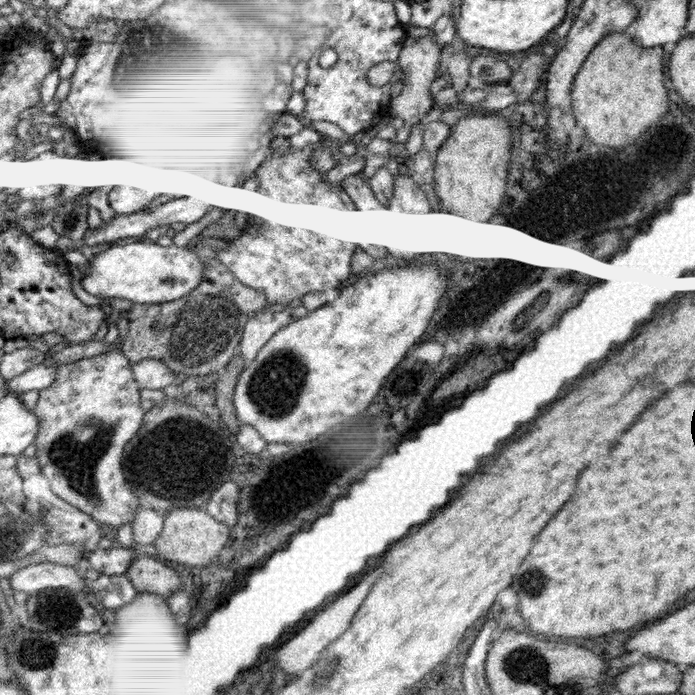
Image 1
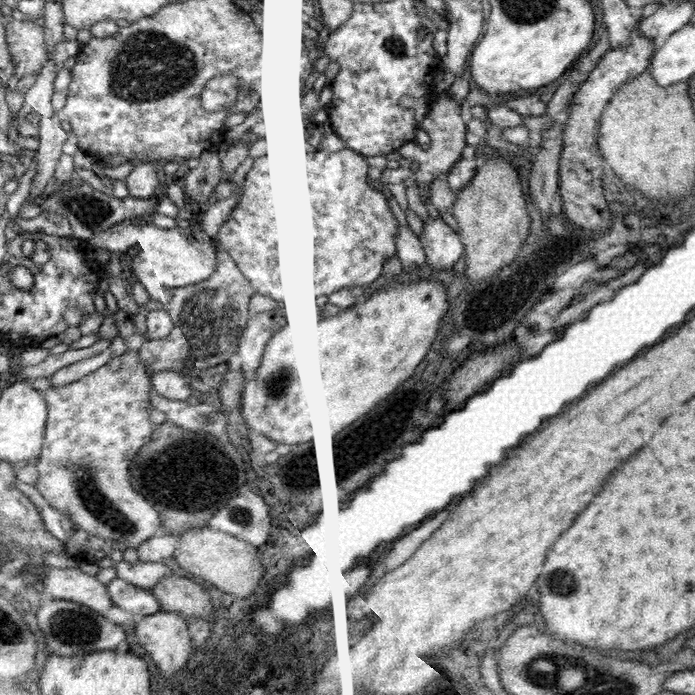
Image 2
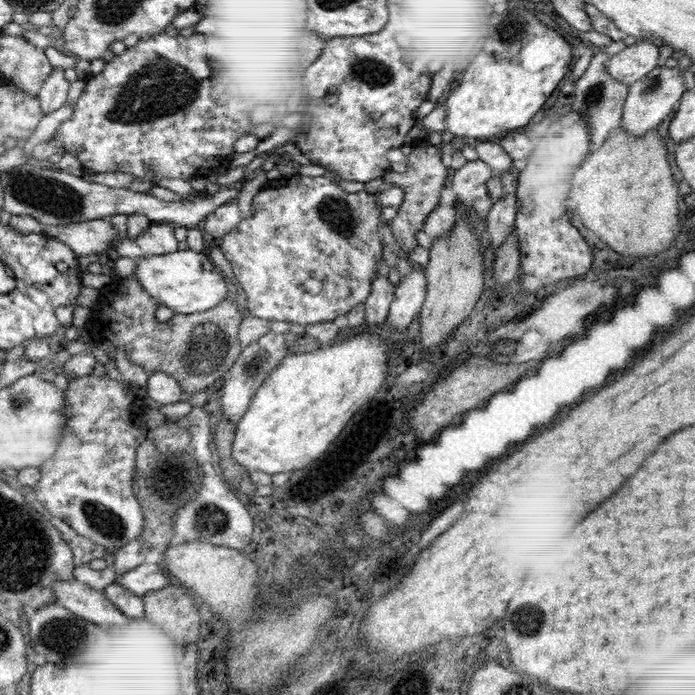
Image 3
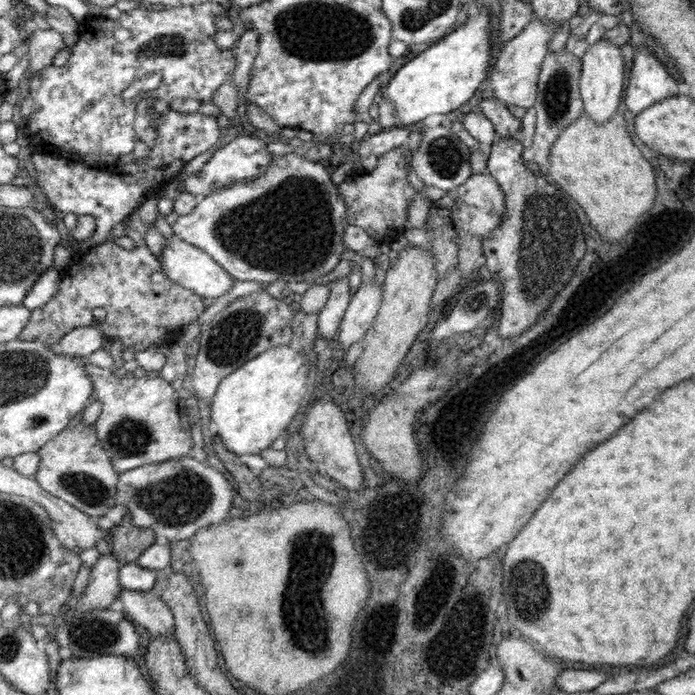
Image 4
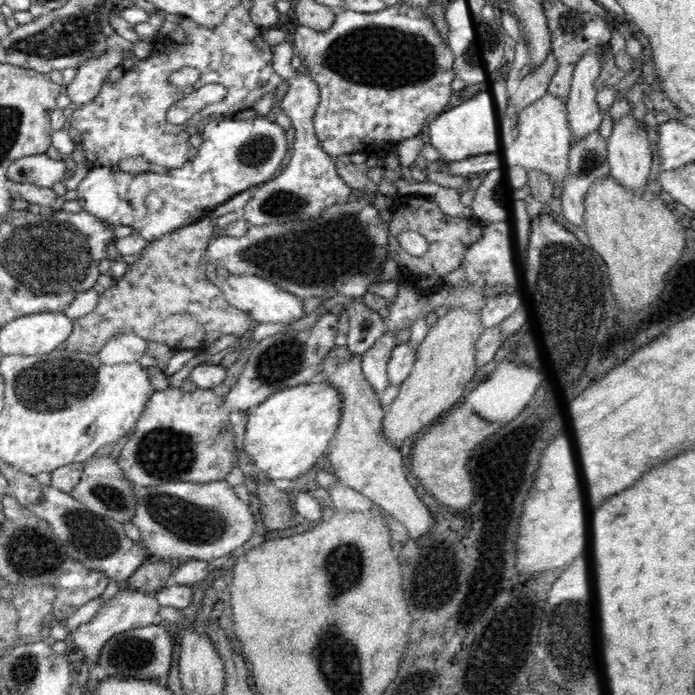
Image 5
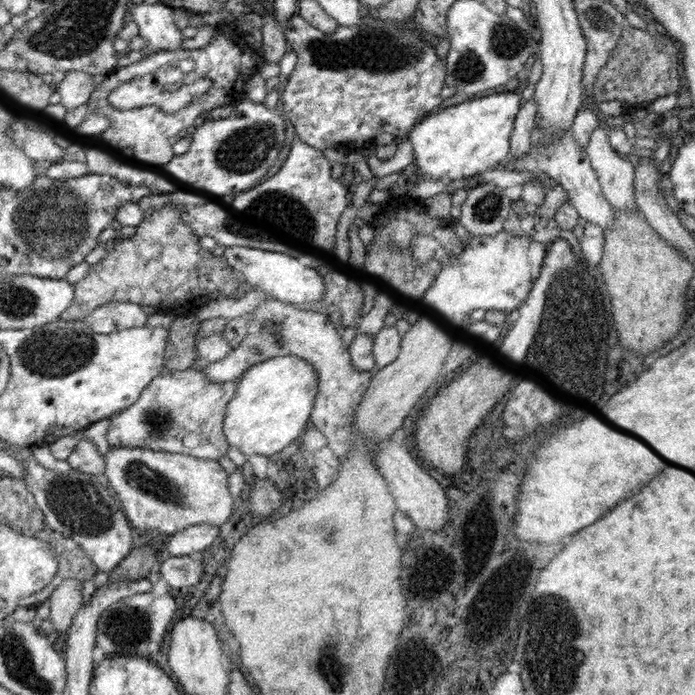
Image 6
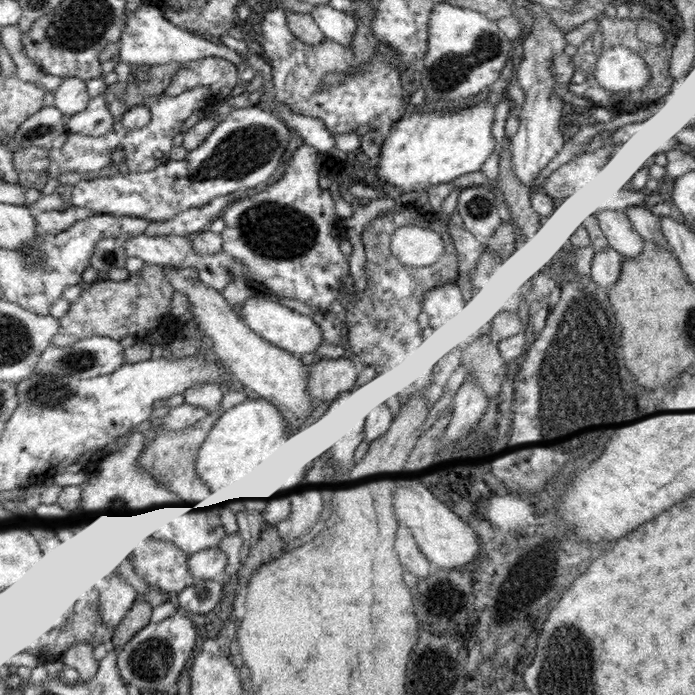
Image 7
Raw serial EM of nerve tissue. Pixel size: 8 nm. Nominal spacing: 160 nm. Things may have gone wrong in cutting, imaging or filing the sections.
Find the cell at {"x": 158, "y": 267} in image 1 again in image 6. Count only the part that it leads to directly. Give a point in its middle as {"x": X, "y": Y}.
{"x": 281, "y": 276}

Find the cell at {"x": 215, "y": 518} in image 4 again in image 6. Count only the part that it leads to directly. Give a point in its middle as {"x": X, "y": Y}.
{"x": 161, "y": 492}

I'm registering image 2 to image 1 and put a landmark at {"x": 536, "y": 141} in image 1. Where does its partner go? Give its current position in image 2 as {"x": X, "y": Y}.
{"x": 570, "y": 162}

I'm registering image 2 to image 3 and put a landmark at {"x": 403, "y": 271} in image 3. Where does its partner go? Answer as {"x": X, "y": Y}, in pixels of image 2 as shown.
{"x": 427, "y": 244}

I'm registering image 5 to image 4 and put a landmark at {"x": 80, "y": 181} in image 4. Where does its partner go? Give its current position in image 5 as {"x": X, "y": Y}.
{"x": 131, "y": 193}

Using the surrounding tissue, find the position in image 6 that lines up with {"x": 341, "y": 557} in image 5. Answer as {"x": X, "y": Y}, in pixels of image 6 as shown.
{"x": 332, "y": 531}

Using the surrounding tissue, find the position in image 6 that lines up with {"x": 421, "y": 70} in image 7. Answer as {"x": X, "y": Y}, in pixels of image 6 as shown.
{"x": 440, "y": 78}

